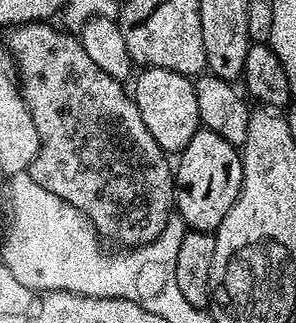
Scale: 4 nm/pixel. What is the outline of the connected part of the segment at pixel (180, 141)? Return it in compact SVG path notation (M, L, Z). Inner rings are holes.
M155 67L139 70L137 75L133 80L135 83L134 91L132 87L132 98L140 109L140 117L144 117L144 125L148 125L148 133L156 137L156 145L160 145L163 151L181 153L200 129L196 89L191 76L181 75L172 69Z

